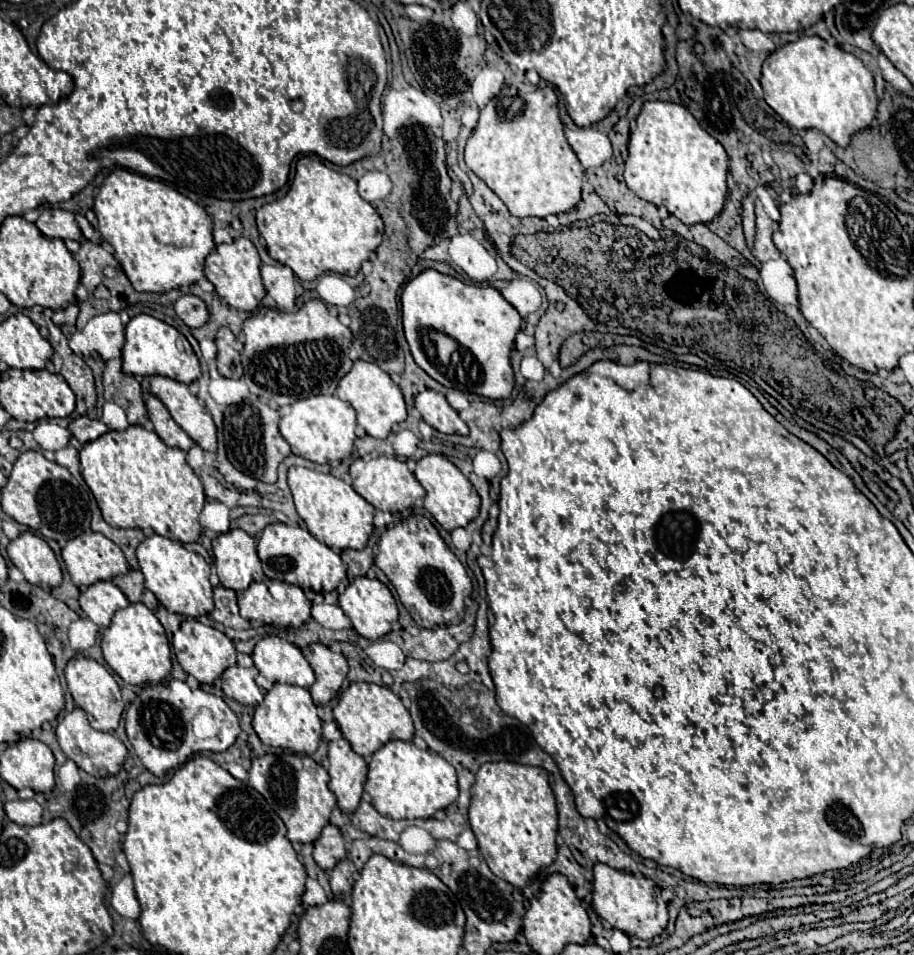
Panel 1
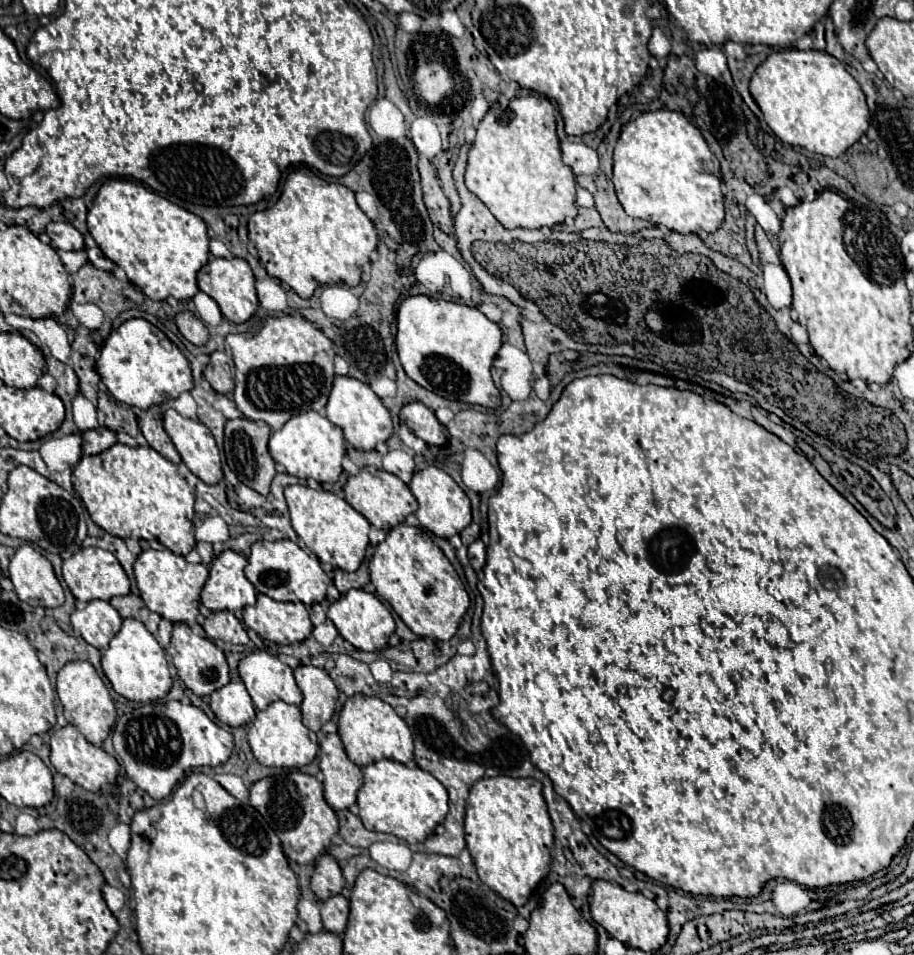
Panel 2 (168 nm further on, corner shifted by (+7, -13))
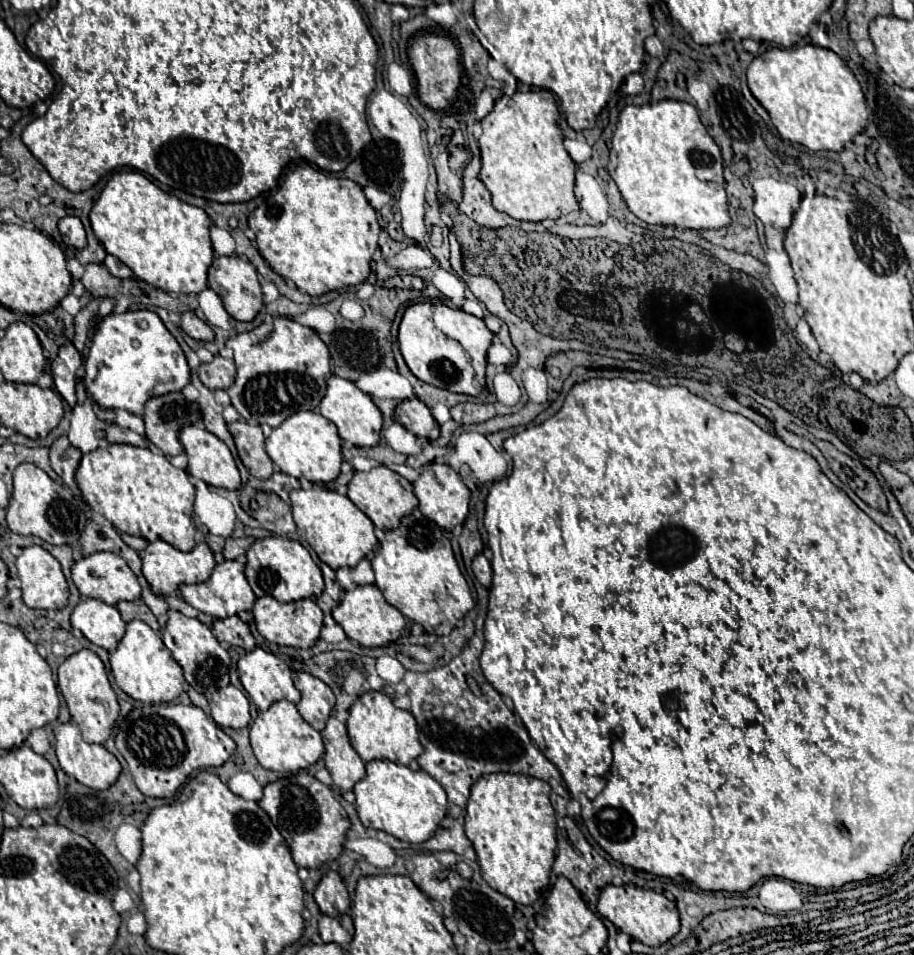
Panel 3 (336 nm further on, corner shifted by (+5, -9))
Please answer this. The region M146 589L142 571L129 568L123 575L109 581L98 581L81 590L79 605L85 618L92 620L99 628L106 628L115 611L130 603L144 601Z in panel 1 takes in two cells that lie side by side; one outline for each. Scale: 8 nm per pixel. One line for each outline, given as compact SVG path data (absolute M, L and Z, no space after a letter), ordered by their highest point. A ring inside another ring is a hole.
M129 568L127 573L117 575L112 580L114 585L126 595L126 598L131 603L138 603L144 601L146 595L146 586L144 582L143 573L140 570Z
M112 580L93 583L81 590L79 598L85 618L92 620L99 628L109 627L114 612L131 603Z

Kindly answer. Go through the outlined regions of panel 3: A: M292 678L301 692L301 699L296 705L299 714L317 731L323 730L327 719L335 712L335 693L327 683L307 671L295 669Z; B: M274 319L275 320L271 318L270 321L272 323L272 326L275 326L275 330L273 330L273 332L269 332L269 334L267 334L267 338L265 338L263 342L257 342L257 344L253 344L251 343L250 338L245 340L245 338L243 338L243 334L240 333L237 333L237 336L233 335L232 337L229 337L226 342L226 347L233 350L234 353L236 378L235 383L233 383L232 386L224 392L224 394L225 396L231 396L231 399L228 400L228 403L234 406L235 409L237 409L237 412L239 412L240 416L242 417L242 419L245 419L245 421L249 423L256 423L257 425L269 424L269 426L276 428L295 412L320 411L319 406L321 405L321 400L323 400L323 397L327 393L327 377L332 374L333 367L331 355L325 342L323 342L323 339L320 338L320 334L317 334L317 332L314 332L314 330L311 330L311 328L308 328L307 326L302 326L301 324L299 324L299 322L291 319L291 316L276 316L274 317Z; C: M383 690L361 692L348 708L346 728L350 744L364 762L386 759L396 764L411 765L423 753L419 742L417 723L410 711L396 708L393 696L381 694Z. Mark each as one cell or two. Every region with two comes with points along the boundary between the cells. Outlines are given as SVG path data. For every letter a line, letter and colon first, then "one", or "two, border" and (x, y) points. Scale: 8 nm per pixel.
A: one
B: one
C: one

